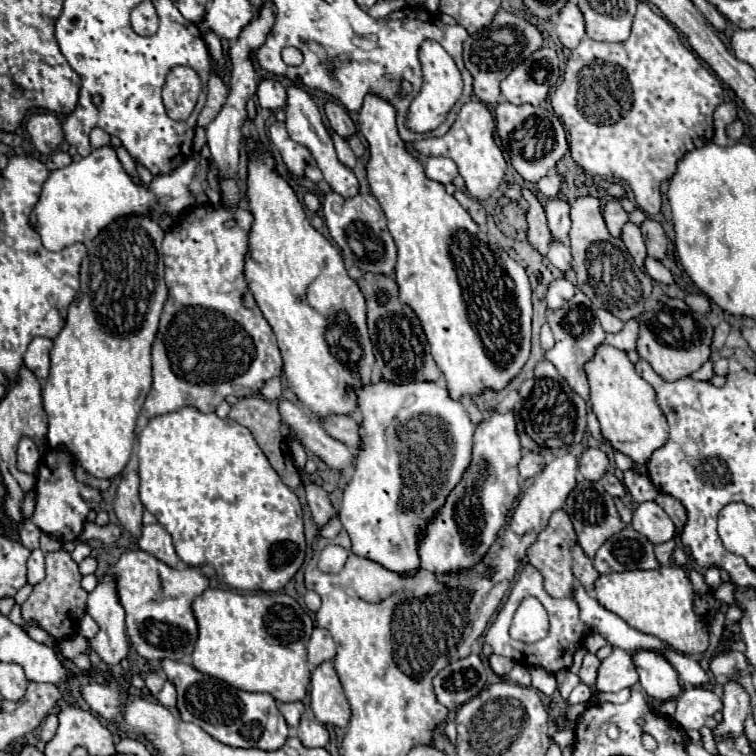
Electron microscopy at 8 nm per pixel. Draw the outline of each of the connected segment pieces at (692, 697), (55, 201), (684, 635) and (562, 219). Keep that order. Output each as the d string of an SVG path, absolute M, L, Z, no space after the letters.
M688 687L678 697L674 721L684 729L700 729L708 717L722 711L722 699L706 687Z
M100 147L94 149L88 157L70 163L68 167L50 171L48 179L42 185L40 199L30 214L42 243L48 251L62 251L64 247L78 241L92 241L110 221L122 215L154 215L154 207L162 205L164 213L178 217L190 207L196 205L196 199L190 193L190 181L194 177L196 159L188 159L184 165L174 169L168 175L158 175L150 185L134 183L122 169L116 159L114 149Z
M680 565L600 575L596 581L596 597L600 605L622 617L630 627L662 639L682 655L706 653L710 647L708 627L694 613L692 583Z
M556 197L556 199L550 199L544 209L546 209L552 239L566 241L570 231L570 203L564 197Z

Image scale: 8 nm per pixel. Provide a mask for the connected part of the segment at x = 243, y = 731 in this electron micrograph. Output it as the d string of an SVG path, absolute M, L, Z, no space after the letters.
M164 659L162 669L178 691L176 709L180 713L180 719L200 725L220 743L232 747L258 747L264 751L274 751L280 749L288 739L288 725L282 719L278 703L270 693L240 691L216 677L200 673L188 663L178 663L172 659Z

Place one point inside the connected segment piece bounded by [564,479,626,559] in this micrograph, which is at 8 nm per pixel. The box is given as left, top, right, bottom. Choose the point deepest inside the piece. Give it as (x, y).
(595, 518)

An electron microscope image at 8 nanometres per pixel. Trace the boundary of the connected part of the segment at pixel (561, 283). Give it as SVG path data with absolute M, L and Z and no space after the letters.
M560 277L560 279L554 279L554 283L550 283L548 293L546 293L546 303L548 307L556 309L564 305L572 295L574 295L574 285L568 279Z

